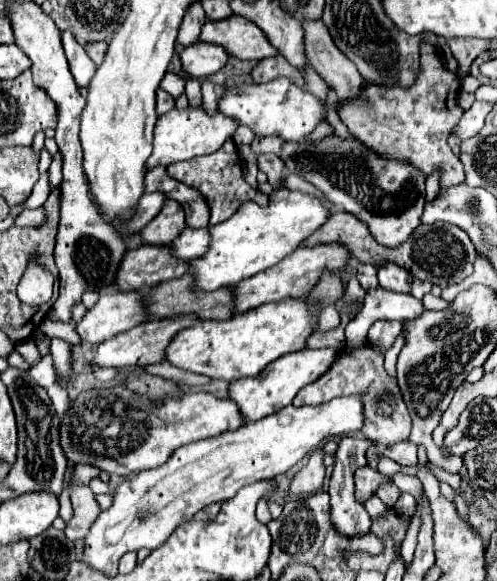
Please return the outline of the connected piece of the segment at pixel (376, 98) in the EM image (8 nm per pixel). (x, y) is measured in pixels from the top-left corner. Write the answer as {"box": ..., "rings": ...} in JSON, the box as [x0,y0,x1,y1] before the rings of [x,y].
{"box":[339,42,465,188],"rings":[[[425,42],[421,44],[421,74],[411,88],[405,90],[367,84],[359,98],[343,102],[339,116],[357,140],[361,140],[367,148],[373,148],[373,152],[393,156],[393,160],[405,160],[425,172],[425,176],[439,170],[439,186],[451,188],[465,180],[459,156],[455,156],[447,146],[451,128],[463,116],[463,108],[457,106],[459,88],[461,78],[445,70],[435,48]]]}

